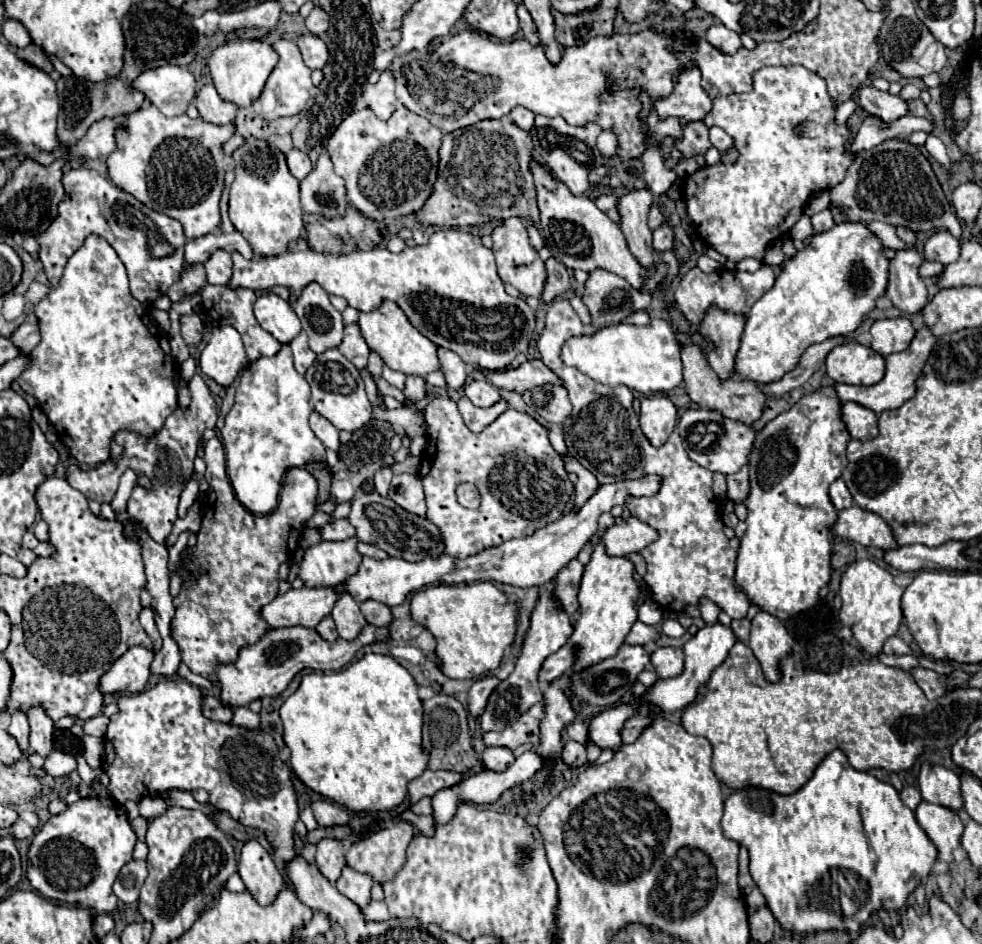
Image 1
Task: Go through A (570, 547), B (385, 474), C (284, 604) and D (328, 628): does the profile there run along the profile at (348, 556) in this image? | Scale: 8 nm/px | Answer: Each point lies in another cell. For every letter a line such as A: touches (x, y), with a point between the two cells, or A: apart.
A: touches (352, 574)
B: apart
C: touches (318, 587)
D: apart

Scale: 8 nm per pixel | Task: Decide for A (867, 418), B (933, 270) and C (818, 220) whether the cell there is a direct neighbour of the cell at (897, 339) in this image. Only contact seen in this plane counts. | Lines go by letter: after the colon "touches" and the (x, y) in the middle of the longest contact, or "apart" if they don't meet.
A: apart
B: apart
C: apart

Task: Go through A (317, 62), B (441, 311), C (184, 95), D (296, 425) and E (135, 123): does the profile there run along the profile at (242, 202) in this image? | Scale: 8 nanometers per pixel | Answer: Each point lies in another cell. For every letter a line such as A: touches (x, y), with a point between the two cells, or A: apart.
A: apart
B: touches (273, 255)
C: apart
D: apart
E: touches (234, 162)

